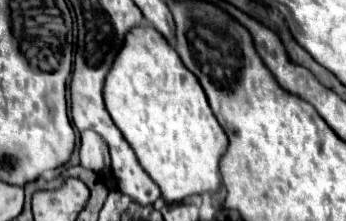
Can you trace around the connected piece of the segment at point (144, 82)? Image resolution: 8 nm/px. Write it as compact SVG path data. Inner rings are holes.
M142 24L138 26L138 30L134 30L134 34L126 36L126 42L118 52L118 58L114 60L114 66L106 76L104 102L114 124L120 128L122 136L132 146L140 166L160 188L160 198L166 204L180 202L188 196L218 192L218 188L222 186L220 158L228 150L228 136L218 124L216 116L212 114L208 98L198 78L182 64L176 50L152 26Z

